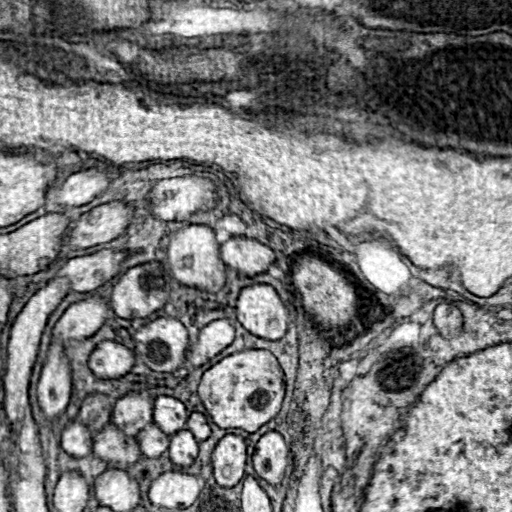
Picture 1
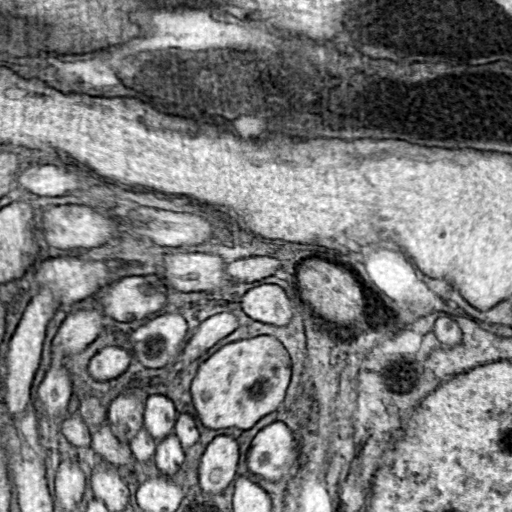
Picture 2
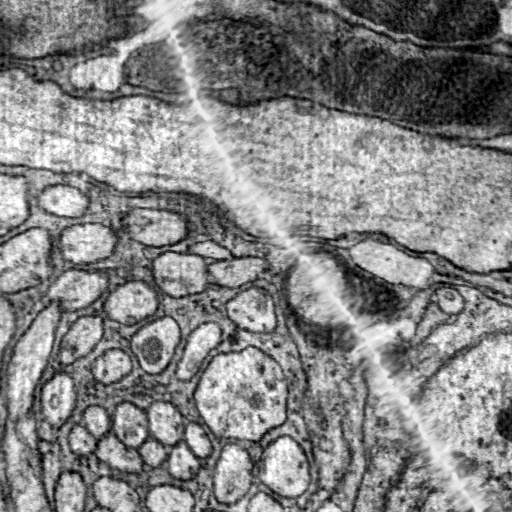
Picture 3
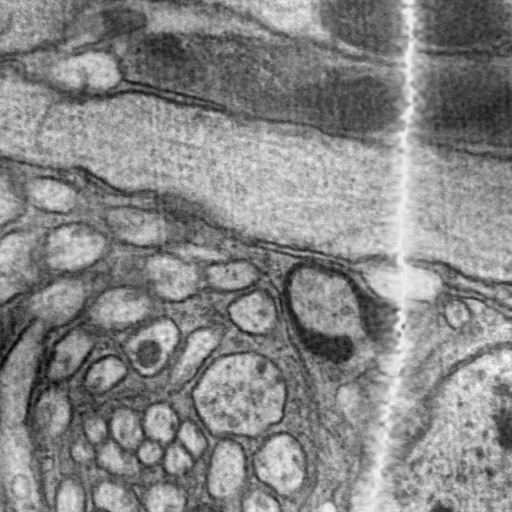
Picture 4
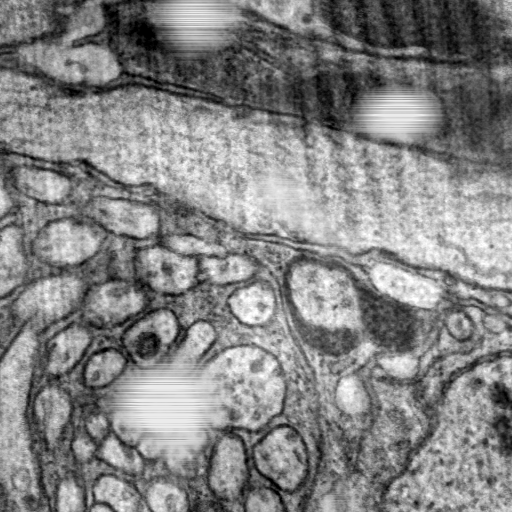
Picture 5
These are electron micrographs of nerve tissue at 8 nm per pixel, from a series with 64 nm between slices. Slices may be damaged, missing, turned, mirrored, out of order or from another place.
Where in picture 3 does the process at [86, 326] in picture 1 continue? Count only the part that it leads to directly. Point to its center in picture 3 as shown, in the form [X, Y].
[87, 332]

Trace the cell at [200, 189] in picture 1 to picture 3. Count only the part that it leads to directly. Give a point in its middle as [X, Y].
[154, 228]

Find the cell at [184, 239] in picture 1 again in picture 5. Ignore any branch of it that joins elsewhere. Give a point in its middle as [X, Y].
[164, 273]

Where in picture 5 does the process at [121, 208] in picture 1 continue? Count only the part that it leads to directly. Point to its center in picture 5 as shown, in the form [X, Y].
[68, 244]

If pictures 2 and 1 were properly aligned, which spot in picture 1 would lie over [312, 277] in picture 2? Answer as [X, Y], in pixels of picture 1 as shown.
[306, 278]

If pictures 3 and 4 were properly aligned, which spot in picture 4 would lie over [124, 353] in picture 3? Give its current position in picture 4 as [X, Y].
[120, 359]

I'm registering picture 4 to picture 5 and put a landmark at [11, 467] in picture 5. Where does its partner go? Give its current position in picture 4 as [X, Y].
[11, 475]

